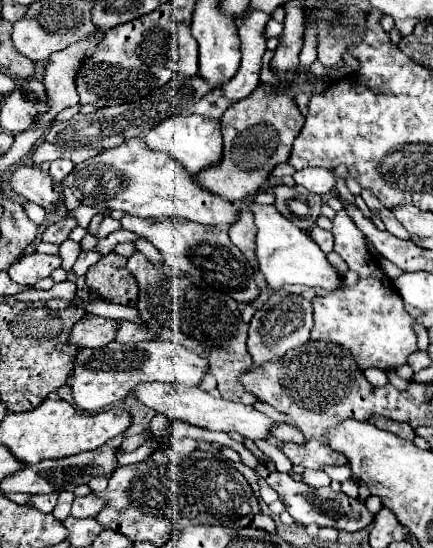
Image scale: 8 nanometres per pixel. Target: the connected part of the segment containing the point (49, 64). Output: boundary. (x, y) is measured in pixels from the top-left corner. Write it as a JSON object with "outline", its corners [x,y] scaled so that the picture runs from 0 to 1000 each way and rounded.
{"outline":[[[222,53],[208,68],[157,82],[139,97],[120,97],[106,111],[102,151],[111,159],[113,201],[83,217],[83,226],[113,228],[143,199],[180,184],[176,137],[199,108],[222,93],[222,82],[240,71],[240,57]]]}

